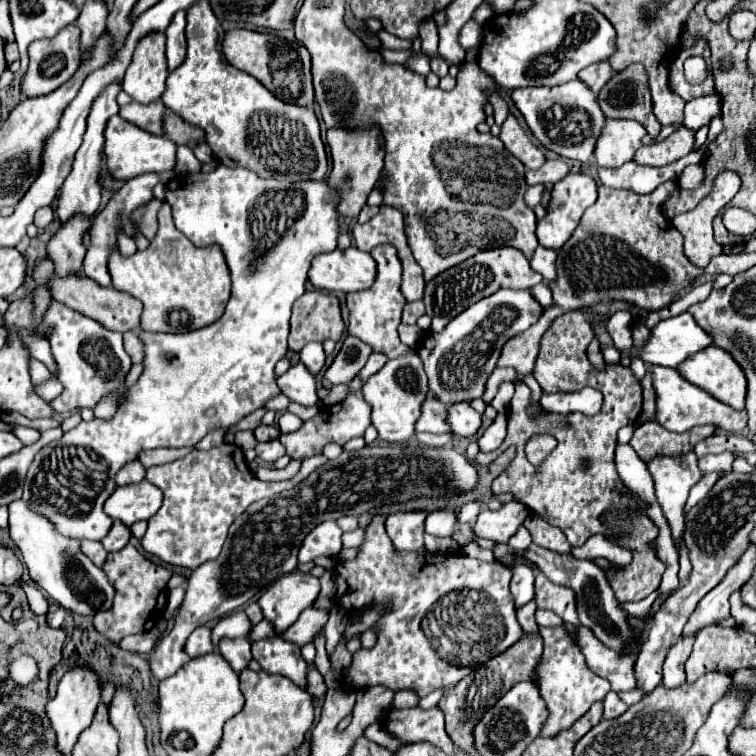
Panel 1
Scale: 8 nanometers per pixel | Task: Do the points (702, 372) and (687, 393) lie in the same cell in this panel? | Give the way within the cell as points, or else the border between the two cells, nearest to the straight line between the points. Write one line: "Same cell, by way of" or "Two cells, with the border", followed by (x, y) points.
Two cells, with the border (677, 368), (688, 382), (710, 393), (720, 402), (729, 404), (736, 410), (745, 410)

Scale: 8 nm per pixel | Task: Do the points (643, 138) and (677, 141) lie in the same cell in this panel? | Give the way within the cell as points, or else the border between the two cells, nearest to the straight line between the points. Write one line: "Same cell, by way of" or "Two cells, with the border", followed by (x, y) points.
Two cells, with the border (633, 161), (636, 152), (640, 148), (662, 142), (672, 132), (676, 132), (681, 125)

